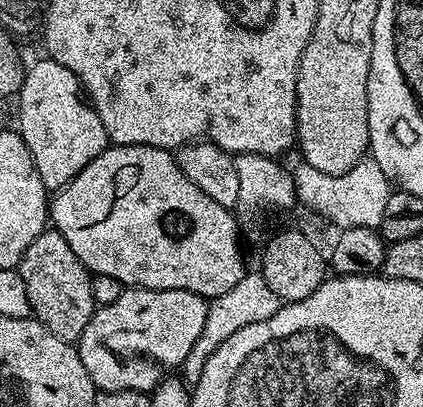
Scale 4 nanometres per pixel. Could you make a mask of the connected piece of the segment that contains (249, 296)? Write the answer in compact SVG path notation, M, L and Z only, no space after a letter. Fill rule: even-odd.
M258 271L245 272L229 293L220 294L216 299L209 302L206 323L203 326L203 336L198 337L198 341L194 343L194 348L191 349L180 369L184 381L190 385L195 385L202 375L206 361L218 345L222 345L226 338L236 333L238 329L256 321L268 320L278 311L280 306L282 306L282 301L270 285L266 284L264 275Z

